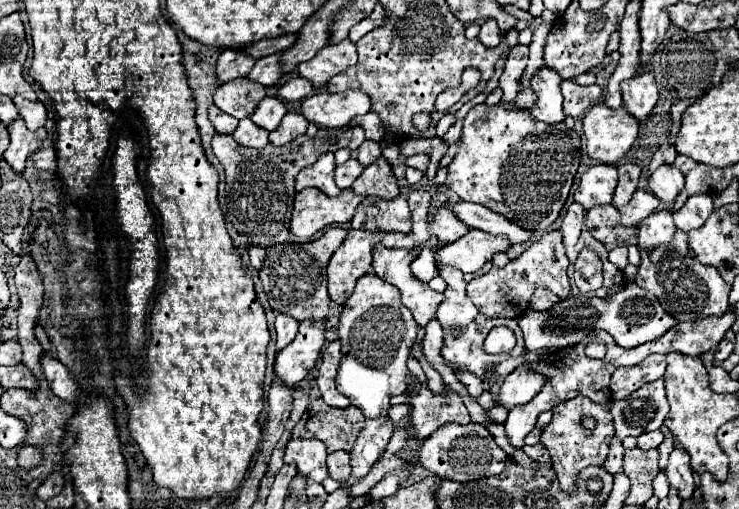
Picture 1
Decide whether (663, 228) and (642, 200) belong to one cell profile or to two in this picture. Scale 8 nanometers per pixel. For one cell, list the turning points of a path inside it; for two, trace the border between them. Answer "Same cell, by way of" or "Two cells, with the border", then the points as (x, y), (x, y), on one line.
Two cells, with the border (638, 227), (638, 225), (643, 220), (645, 220), (647, 216), (650, 216), (651, 214), (653, 214), (653, 212), (656, 212), (658, 209), (663, 207)

